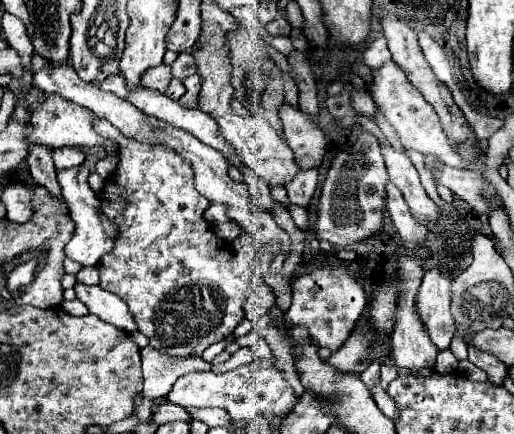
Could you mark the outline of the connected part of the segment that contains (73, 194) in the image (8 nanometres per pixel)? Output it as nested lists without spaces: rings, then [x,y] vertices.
[[[86,166],[58,170],[58,182],[60,182],[62,194],[70,206],[70,216],[76,224],[74,236],[66,244],[66,256],[74,258],[82,266],[98,266],[102,256],[110,254],[114,250],[114,242],[118,238],[118,226],[114,222],[110,222],[110,218],[100,210],[100,200],[88,186],[88,176],[90,176],[90,170]]]

